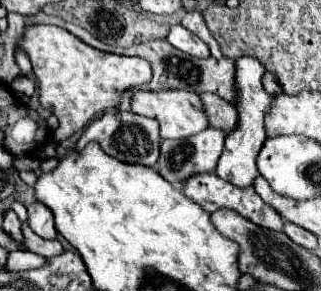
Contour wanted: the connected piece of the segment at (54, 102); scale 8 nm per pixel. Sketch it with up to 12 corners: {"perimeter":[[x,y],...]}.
{"perimeter":[[28,25],[56,143],[152,79],[146,59]]}

